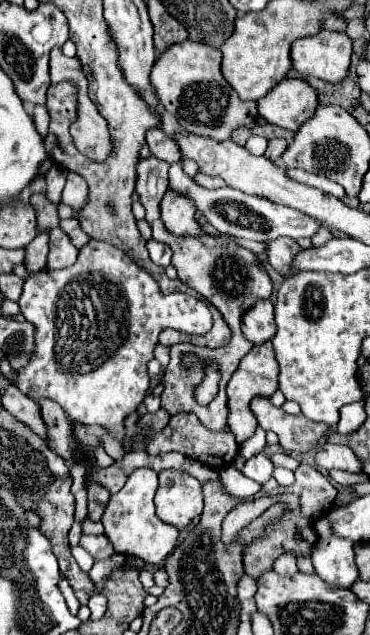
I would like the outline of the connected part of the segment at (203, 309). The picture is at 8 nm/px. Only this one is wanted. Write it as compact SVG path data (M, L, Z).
M91 240L81 248L79 258L73 266L63 270L43 268L33 272L25 284L19 298L21 314L37 326L35 358L29 366L19 370L17 388L31 400L49 398L63 406L69 418L75 418L87 426L99 424L107 428L117 440L125 438L123 418L135 412L149 390L147 362L153 358L153 348L157 336L163 328L174 328L201 336L211 330L211 312L207 304L189 294L159 294L157 282L141 270L131 258L127 258L119 248Z

